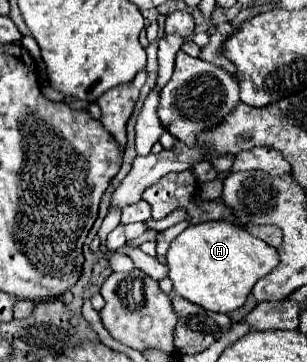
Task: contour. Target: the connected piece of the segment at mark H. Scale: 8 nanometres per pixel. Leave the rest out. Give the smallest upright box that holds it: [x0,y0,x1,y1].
[165,221,279,313]

